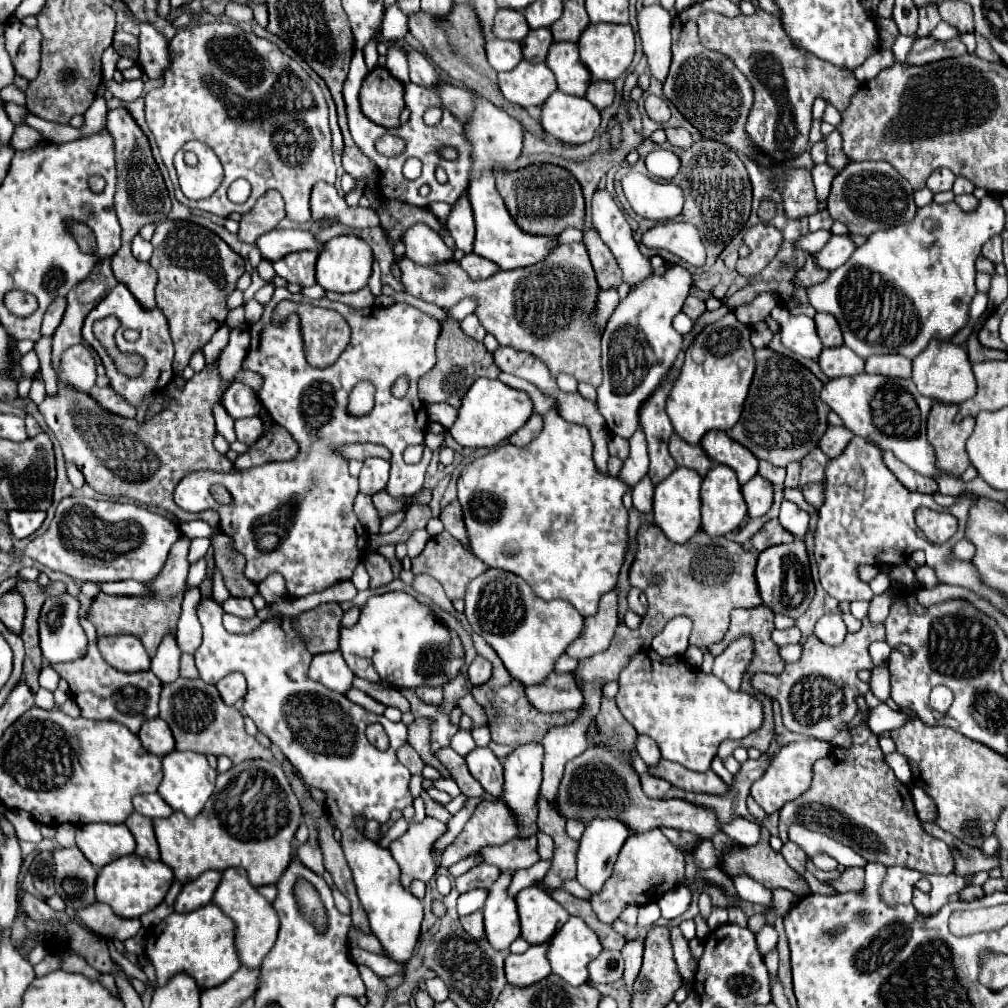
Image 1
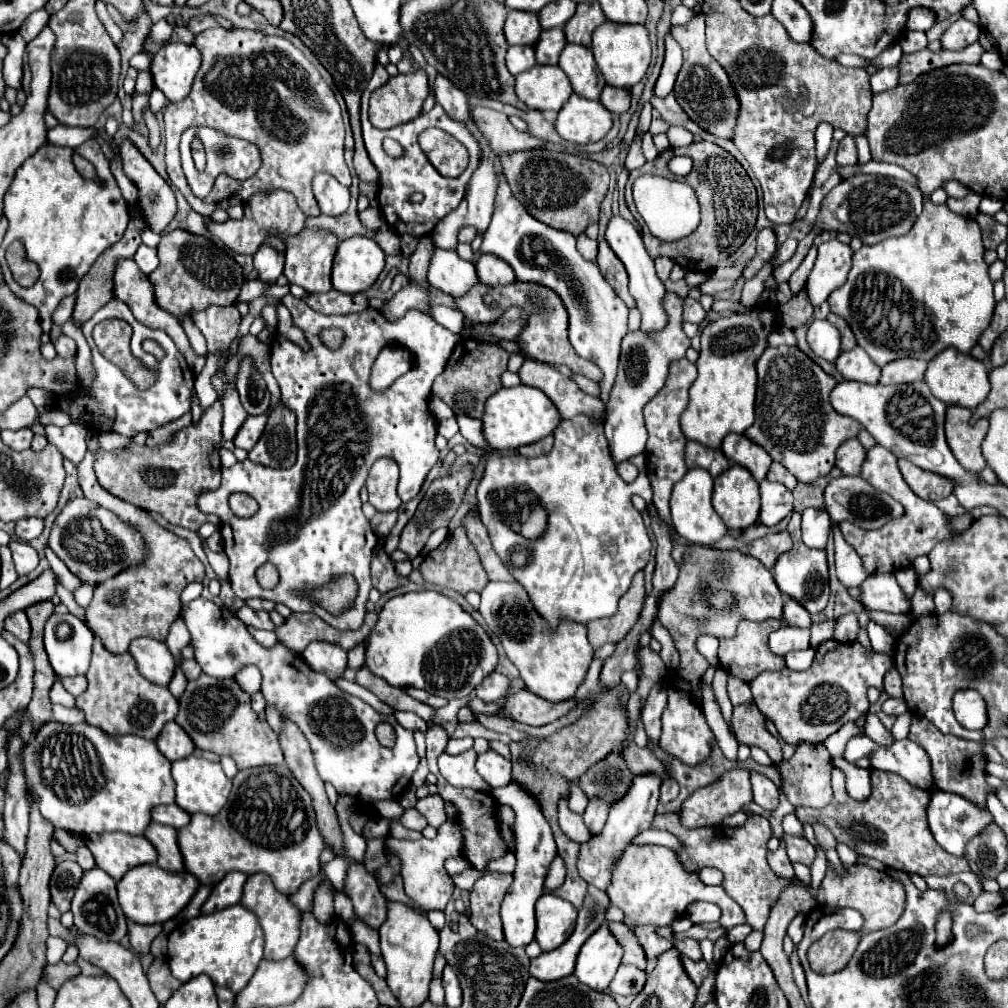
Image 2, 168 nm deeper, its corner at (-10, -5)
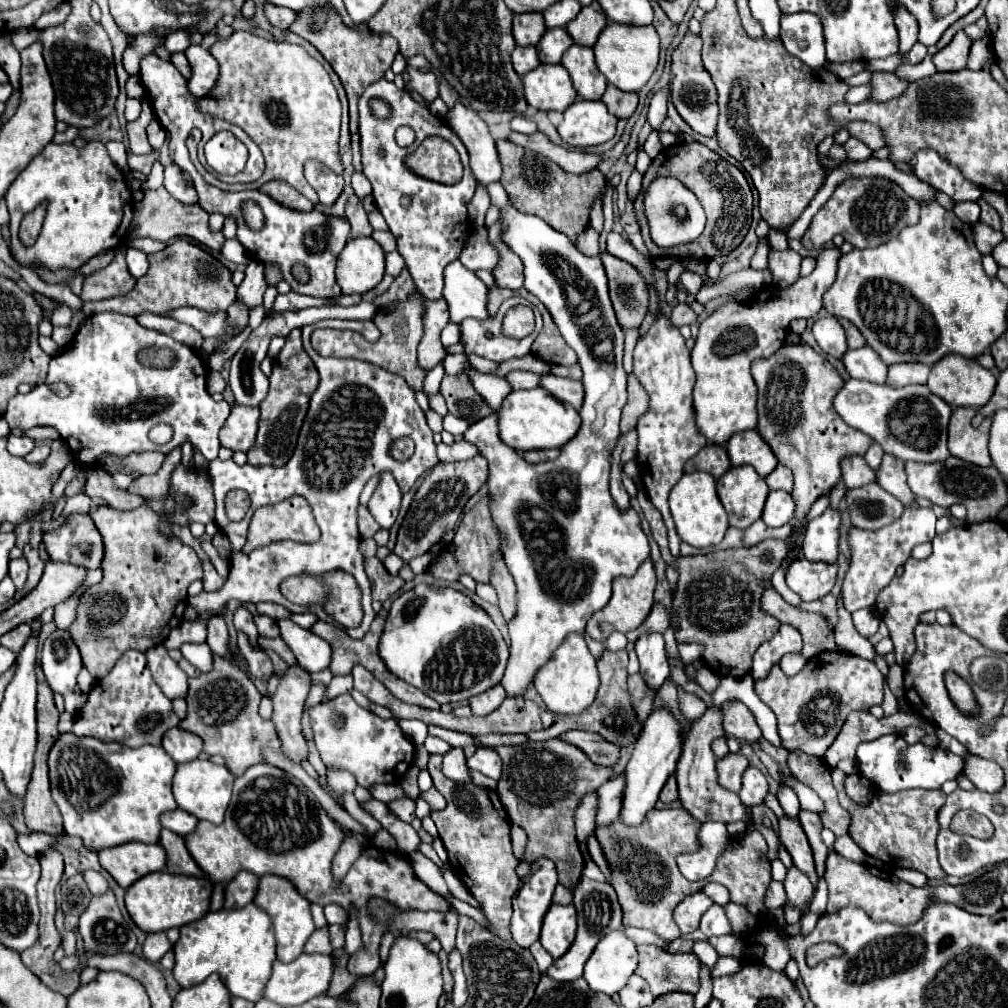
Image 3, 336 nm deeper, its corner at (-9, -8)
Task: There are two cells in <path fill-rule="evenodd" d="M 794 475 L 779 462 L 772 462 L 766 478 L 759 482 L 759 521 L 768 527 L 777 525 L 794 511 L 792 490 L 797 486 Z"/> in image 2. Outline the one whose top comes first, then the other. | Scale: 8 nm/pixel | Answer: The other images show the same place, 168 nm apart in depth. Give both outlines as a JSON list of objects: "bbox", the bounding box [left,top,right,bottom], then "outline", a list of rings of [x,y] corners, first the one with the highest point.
[{"bbox":[766,462,798,491],"outline":[[[772,462],[772,465],[769,466],[766,478],[768,481],[783,484],[789,491],[792,491],[798,483],[794,475],[779,462]]]},{"bbox":[759,482,794,527],"outline":[[[759,482],[760,514],[759,521],[768,527],[777,525],[785,516],[794,511],[792,491],[779,482]]]}]

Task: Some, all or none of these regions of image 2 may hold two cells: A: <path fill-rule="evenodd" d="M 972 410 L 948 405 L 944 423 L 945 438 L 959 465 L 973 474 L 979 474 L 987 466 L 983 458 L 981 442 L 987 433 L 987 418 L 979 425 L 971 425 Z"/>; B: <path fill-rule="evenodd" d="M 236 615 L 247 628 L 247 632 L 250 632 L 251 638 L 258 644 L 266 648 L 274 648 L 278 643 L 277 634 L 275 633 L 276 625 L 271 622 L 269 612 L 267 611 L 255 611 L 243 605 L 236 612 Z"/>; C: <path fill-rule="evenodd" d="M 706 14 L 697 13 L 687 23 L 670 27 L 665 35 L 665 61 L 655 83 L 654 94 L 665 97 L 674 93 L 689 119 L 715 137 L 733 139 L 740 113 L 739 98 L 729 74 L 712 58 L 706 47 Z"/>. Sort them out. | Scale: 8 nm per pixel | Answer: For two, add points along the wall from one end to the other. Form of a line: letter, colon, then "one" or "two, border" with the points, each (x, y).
A: one
B: two, border (246, 626), (250, 625), (259, 629), (273, 630)
C: two, border (670, 30), (682, 51), (681, 65), (675, 77), (672, 91)

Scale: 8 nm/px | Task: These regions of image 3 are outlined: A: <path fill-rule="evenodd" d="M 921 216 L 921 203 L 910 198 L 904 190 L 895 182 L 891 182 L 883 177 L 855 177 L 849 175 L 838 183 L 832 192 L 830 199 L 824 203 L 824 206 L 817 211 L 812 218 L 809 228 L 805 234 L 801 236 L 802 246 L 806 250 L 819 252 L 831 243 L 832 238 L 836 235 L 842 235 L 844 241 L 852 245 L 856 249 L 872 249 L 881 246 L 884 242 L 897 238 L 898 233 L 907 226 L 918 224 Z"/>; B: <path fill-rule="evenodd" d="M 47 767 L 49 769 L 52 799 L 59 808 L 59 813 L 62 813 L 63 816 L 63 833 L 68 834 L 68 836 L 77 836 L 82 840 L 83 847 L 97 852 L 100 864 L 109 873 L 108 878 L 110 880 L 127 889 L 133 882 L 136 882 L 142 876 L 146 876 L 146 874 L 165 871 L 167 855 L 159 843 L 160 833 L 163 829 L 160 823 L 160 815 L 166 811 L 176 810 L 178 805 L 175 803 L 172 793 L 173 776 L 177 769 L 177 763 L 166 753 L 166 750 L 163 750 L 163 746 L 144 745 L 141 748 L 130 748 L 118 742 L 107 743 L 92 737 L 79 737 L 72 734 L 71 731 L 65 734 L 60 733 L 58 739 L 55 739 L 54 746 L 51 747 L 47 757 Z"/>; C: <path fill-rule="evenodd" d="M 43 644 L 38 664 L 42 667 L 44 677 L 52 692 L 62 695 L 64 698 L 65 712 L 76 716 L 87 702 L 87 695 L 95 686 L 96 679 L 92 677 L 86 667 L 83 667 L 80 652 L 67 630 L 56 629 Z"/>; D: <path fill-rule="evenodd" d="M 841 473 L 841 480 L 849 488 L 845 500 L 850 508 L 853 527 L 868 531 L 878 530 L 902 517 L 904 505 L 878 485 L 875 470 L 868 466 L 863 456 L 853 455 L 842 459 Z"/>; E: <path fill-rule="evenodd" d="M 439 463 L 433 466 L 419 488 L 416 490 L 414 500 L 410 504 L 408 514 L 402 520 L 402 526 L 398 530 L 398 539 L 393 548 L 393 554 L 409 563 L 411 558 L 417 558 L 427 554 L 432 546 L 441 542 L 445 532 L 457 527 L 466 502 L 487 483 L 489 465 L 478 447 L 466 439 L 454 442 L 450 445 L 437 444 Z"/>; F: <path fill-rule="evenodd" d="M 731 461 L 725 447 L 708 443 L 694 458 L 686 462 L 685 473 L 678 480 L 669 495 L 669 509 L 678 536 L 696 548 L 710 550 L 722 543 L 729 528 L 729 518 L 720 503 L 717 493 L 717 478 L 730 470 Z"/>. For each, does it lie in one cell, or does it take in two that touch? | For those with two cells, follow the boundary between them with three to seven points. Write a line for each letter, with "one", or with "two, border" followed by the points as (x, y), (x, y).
A: one
B: two, border (158, 843), (127, 841), (96, 851)
C: two, border (82, 666), (77, 673), (76, 686), (86, 695)
D: two, border (876, 482), (873, 481), (860, 487), (849, 489)
E: two, border (479, 453), (467, 459), (439, 462)
F: two, border (685, 473), (700, 470), (709, 473), (716, 479)

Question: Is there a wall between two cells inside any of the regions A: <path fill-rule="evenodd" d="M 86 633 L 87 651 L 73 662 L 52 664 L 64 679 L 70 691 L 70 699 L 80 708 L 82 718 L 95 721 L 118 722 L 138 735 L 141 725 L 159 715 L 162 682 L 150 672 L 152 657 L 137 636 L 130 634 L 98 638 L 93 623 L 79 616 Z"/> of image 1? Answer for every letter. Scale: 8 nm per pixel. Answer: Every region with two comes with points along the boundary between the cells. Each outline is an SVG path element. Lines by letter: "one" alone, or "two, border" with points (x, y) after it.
A: two, border (98, 638), (95, 641), (96, 646), (102, 657), (110, 665), (128, 672), (149, 671)

